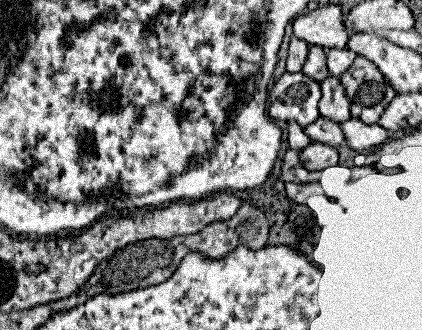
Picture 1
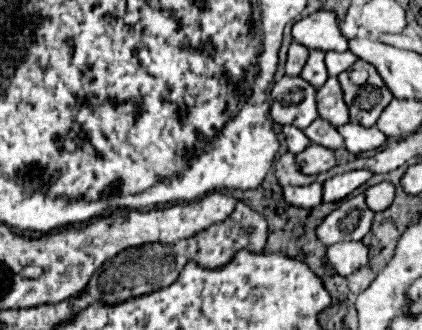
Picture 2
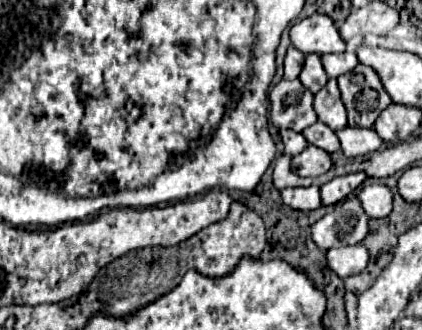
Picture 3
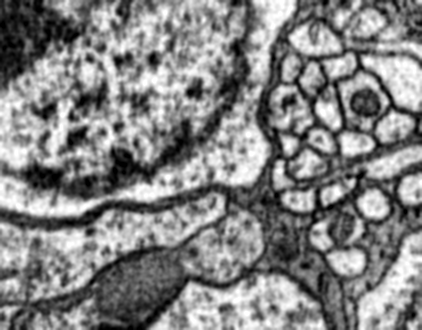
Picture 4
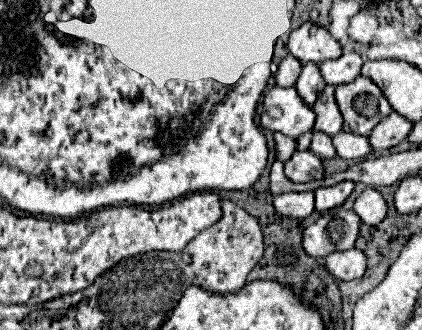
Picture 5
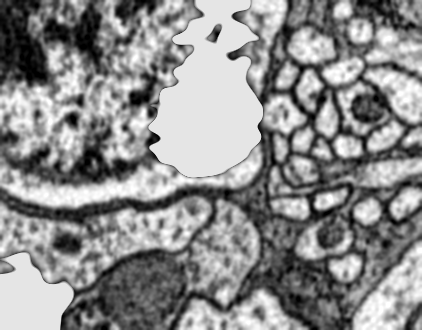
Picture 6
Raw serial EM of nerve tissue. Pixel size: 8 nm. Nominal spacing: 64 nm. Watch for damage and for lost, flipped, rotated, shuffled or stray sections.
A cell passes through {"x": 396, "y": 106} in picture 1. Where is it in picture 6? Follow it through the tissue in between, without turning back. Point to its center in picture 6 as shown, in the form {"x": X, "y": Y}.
{"x": 385, "y": 138}

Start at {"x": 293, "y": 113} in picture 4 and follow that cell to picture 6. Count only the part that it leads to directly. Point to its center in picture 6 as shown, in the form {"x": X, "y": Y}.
{"x": 280, "y": 113}

